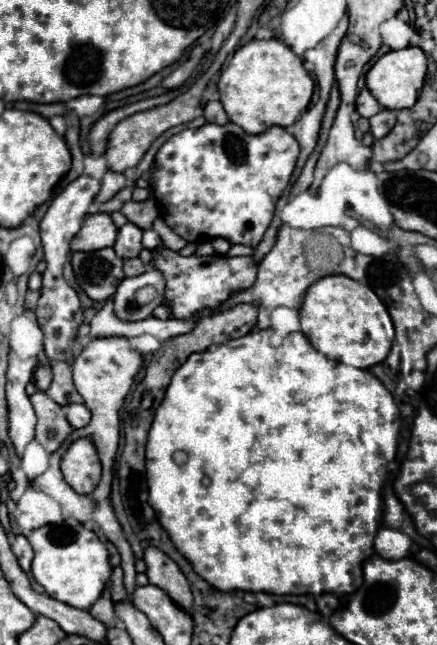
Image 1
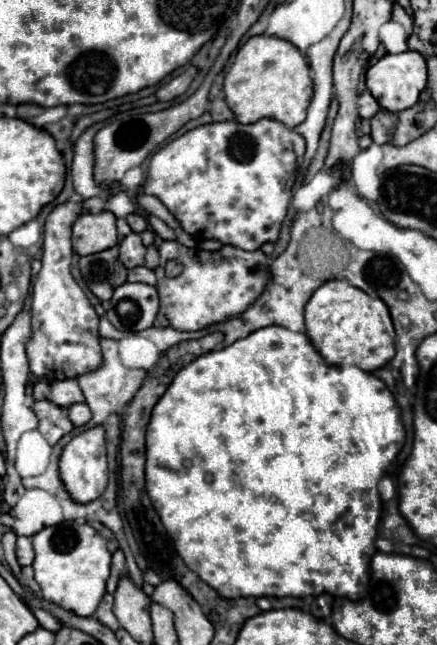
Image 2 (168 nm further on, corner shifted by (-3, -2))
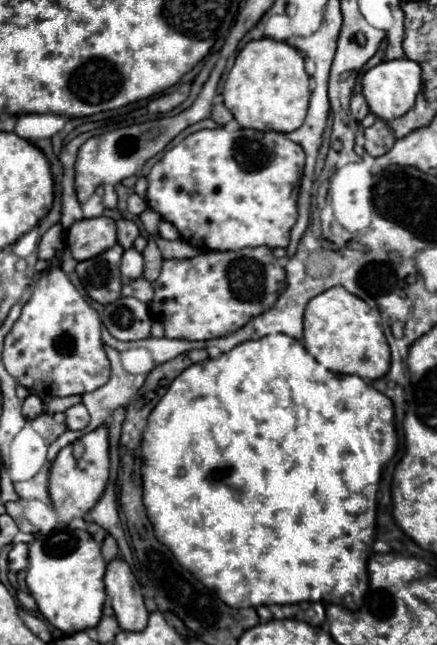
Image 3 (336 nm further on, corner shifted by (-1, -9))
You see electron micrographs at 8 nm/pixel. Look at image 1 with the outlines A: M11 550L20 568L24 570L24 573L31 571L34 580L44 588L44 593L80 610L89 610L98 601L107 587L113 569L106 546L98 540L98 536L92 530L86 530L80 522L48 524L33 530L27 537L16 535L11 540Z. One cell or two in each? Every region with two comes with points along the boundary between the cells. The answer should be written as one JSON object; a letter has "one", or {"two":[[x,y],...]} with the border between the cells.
{"A":{"two":[[27,537],[33,550],[30,564],[31,570]]}}

